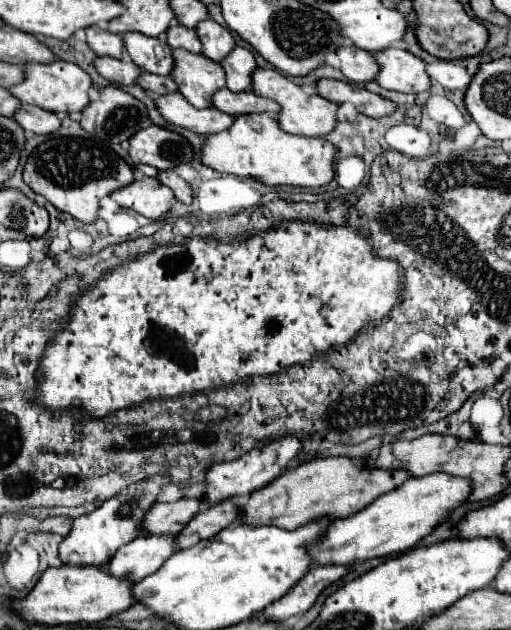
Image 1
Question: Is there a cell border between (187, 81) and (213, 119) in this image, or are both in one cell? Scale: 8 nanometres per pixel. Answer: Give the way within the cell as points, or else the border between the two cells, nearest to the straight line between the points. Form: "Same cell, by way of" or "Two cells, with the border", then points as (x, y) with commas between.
Two cells, with the border (179, 91), (179, 93), (183, 94), (183, 97), (186, 98), (186, 100), (196, 108), (204, 109), (212, 106)

